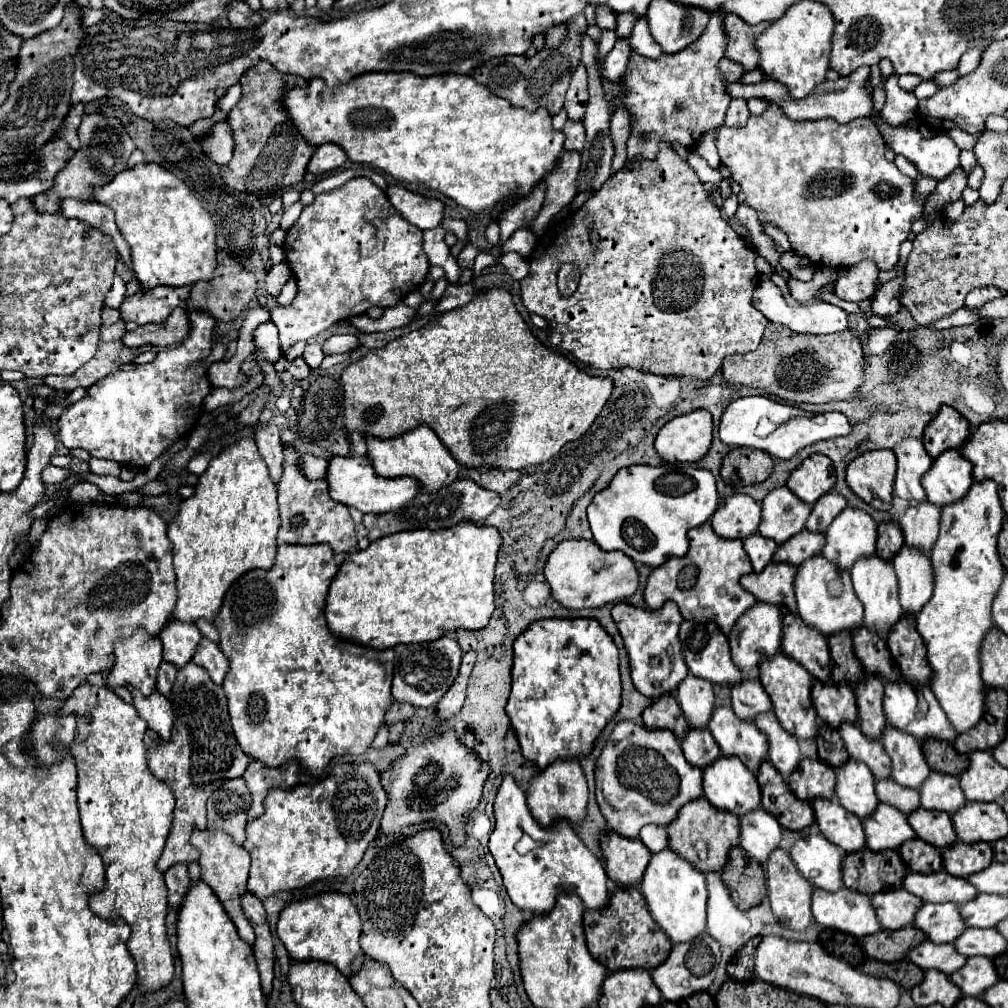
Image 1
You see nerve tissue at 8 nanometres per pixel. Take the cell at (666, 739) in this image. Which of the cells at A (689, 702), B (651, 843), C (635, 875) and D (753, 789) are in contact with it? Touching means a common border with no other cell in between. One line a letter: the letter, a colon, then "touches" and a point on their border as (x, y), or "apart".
A: apart
B: touches (647, 824)
C: touches (623, 836)
D: touches (702, 783)

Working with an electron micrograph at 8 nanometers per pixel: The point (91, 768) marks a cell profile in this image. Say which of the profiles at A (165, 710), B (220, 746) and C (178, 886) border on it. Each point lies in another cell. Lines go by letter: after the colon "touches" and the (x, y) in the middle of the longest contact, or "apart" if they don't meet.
A: touches (140, 715)
B: touches (173, 806)
C: touches (166, 888)

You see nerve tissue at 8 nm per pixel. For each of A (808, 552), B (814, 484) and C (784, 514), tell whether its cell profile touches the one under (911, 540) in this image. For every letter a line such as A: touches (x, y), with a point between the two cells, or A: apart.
A: apart
B: apart
C: apart

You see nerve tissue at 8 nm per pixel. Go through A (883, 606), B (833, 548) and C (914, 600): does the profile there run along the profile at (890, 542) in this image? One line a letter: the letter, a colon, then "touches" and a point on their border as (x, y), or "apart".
A: touches (881, 558)
B: touches (876, 538)
C: touches (897, 552)

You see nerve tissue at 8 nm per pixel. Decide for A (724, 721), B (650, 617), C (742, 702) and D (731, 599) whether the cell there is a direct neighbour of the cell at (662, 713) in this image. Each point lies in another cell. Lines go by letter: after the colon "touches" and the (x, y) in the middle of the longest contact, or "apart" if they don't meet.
A: apart
B: touches (662, 695)
C: apart
D: apart

